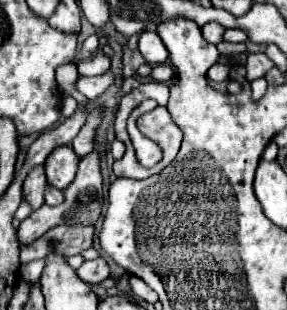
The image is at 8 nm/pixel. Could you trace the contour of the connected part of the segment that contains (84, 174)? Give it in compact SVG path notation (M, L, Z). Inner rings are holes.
M93 150L89 156L85 156L79 162L79 170L77 170L75 180L63 190L65 200L61 204L57 204L57 206L43 204L37 212L33 212L29 218L25 218L21 222L21 226L17 228L19 242L21 244L29 244L37 236L43 236L43 232L47 232L49 228L59 226L59 224L83 224L83 226L95 224L99 220L101 208L103 208L103 186L101 186L101 182L103 182L103 178L101 178L101 170L99 170L99 156Z

